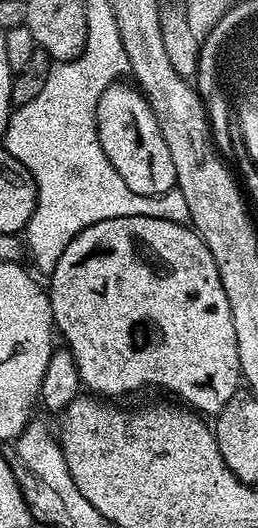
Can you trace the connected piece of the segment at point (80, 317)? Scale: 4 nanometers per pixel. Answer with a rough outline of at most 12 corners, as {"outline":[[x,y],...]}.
{"outline":[[105,219],[49,274],[84,390],[217,415],[237,331],[190,224]]}

